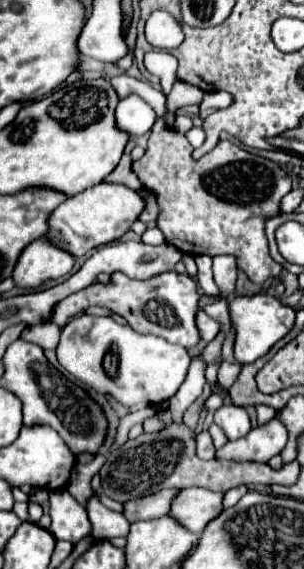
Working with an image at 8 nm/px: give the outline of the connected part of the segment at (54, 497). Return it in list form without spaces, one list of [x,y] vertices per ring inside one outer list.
[[[65,488],[49,492],[49,516],[49,532],[57,540],[77,544],[81,538],[91,534],[91,524],[85,508],[69,492],[65,492]]]

